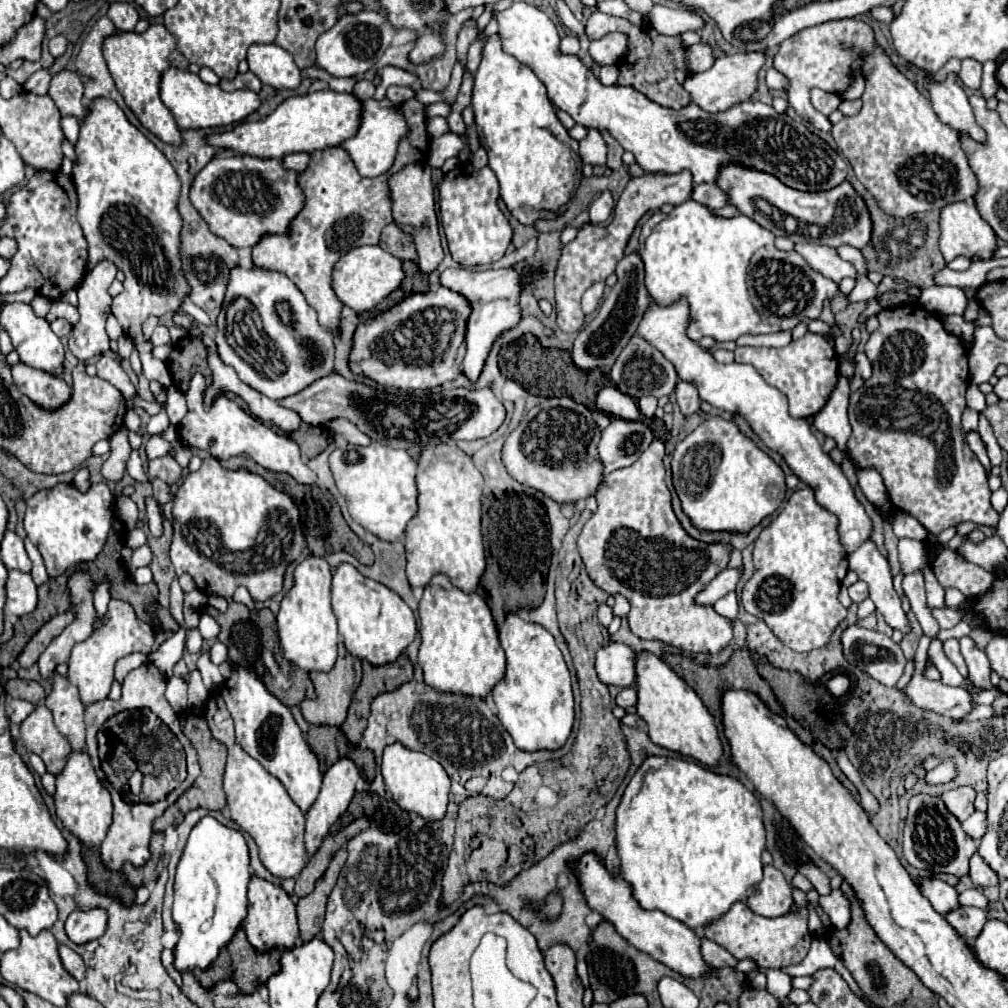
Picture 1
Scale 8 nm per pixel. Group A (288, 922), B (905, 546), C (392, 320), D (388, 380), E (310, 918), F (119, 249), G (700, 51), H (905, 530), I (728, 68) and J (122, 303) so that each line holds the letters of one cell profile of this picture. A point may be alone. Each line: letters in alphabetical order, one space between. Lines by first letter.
A
B
C D
E
F J
G
H
I

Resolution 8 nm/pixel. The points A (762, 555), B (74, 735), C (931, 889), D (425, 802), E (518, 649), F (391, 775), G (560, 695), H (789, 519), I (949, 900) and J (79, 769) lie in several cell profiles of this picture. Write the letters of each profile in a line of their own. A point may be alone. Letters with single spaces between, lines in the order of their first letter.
A H
B
C I
D F
E G
J

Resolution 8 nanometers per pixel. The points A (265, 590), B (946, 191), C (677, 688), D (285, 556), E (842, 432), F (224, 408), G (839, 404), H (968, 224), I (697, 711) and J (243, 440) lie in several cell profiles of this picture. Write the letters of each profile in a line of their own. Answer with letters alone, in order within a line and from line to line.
A D
B
C I
E G
F J
H

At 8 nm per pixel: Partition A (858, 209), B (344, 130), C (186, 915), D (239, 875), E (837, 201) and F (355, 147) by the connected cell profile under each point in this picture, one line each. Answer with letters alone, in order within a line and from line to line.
A E
B
C D
F

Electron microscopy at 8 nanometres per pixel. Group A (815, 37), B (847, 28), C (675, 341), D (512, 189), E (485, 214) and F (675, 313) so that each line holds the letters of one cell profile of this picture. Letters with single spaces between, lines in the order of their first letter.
A B
C F
D
E

